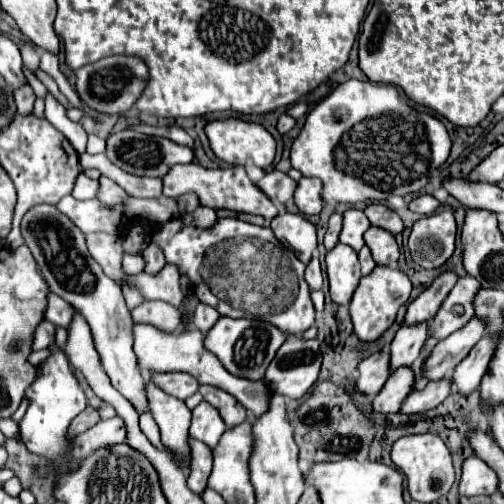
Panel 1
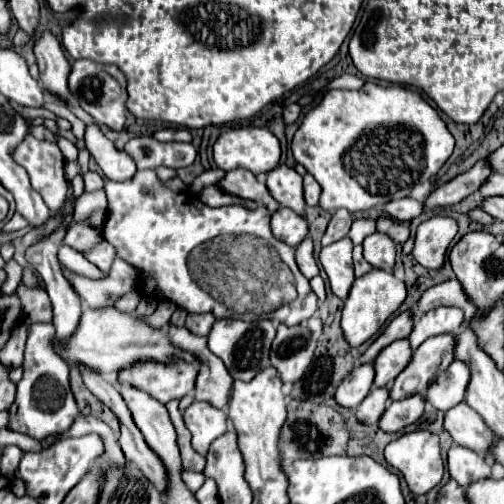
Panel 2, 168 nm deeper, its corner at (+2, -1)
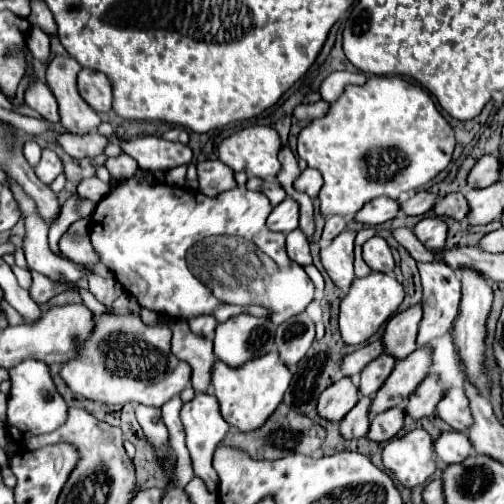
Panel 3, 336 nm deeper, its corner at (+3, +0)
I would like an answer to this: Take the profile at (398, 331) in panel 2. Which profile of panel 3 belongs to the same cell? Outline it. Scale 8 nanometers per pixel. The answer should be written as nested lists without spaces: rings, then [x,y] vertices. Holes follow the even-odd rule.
[[[376,339],[376,341],[368,343],[368,345],[356,349],[354,353],[346,355],[346,357],[342,359],[342,373],[344,373],[346,377],[356,377],[372,359],[380,357],[382,353],[384,353],[384,347],[382,347],[380,339]]]

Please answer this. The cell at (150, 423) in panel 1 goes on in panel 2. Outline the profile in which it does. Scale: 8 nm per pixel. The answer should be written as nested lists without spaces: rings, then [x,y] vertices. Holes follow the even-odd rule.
[[[183,470],[183,472],[181,472],[181,478],[183,478],[183,482],[185,482],[185,486],[187,486],[189,490],[197,490],[197,488],[205,482],[205,476],[203,476],[203,474],[199,474],[199,472],[189,472],[189,470]]]

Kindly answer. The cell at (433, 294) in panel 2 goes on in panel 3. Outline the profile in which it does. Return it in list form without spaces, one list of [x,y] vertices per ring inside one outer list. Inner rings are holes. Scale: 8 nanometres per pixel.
[[[420,303],[394,315],[388,321],[386,331],[380,339],[384,345],[384,353],[392,355],[396,361],[408,357],[416,349],[416,333],[418,333],[420,319],[422,319]]]

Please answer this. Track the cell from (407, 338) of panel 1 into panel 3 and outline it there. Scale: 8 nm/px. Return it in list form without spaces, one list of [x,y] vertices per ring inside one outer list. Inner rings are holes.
[[[380,355],[378,359],[370,361],[366,365],[366,369],[360,373],[358,393],[372,397],[380,389],[380,385],[384,383],[384,379],[390,375],[392,367],[394,367],[394,359],[388,355]]]

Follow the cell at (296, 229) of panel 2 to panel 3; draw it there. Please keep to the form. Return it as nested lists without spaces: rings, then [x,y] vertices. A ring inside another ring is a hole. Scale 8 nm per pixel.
[[[286,197],[280,205],[274,207],[274,211],[268,217],[268,227],[272,231],[280,231],[280,233],[290,233],[294,229],[298,229],[298,205],[296,201],[292,201],[292,197]]]

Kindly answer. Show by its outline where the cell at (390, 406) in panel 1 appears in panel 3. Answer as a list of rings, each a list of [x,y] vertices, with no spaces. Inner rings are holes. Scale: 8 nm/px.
[[[360,397],[358,405],[340,421],[340,435],[344,439],[358,439],[368,433],[370,427],[370,401],[372,397]]]

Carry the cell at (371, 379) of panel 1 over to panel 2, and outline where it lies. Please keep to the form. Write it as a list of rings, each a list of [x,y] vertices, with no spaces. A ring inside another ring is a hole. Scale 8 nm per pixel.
[[[371,362],[355,366],[353,372],[339,384],[339,388],[335,392],[335,400],[345,408],[355,410],[369,394],[371,386],[373,386],[373,378],[375,378],[375,370],[373,370]]]

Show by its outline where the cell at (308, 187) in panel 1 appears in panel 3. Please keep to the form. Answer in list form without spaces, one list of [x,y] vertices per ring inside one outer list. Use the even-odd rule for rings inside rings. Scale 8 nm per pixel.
[[[310,167],[306,171],[302,171],[300,177],[294,181],[294,189],[310,195],[312,199],[318,195],[320,187],[322,187],[322,175],[320,175],[320,171],[310,169]]]

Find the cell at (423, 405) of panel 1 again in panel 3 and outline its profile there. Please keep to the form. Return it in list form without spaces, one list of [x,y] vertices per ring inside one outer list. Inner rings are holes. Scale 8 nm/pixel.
[[[392,407],[380,415],[372,417],[370,423],[370,431],[368,431],[368,439],[376,441],[376,443],[384,443],[388,439],[392,439],[404,425],[404,409],[400,407]]]

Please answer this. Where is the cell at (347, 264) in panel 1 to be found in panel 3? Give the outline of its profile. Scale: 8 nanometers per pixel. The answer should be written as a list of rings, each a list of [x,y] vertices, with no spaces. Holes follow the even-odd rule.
[[[344,231],[320,251],[326,273],[340,289],[350,287],[350,283],[354,281],[354,237],[354,231]]]

